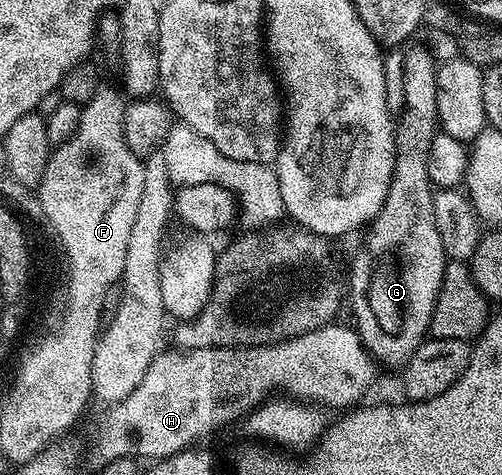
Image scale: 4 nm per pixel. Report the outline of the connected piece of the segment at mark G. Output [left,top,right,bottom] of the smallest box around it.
[348,49,448,368]

